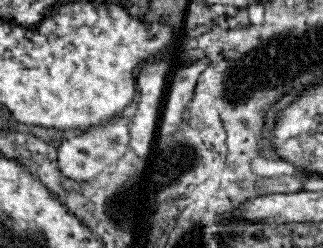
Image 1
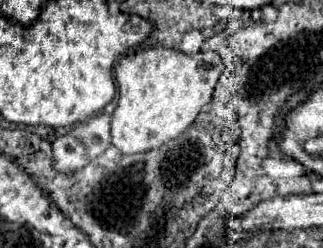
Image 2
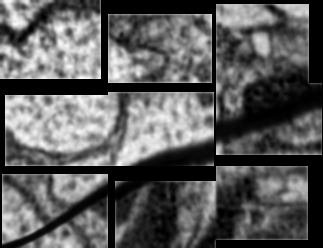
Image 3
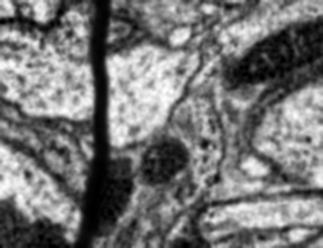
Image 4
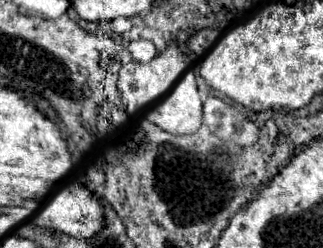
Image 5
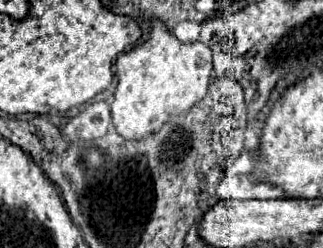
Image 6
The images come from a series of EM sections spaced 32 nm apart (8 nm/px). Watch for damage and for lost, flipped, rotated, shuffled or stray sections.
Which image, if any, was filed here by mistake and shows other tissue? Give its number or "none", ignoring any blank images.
none

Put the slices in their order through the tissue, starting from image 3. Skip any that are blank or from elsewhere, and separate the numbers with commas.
3, 1, 2, 4, 5, 6

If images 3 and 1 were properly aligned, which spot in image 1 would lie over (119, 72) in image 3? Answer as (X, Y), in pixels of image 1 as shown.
(138, 48)

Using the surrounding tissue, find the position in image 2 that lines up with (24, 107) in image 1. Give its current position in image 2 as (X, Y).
(13, 107)

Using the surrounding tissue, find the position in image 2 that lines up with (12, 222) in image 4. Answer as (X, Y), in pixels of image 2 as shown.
(1, 225)

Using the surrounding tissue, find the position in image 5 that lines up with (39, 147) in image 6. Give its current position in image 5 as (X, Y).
(278, 147)

